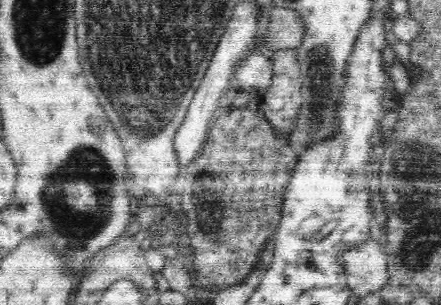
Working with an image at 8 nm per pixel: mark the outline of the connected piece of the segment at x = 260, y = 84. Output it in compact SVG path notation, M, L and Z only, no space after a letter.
M260 52L253 54L239 61L234 72L232 85L237 89L258 88L260 94L268 90L273 80L273 63Z

